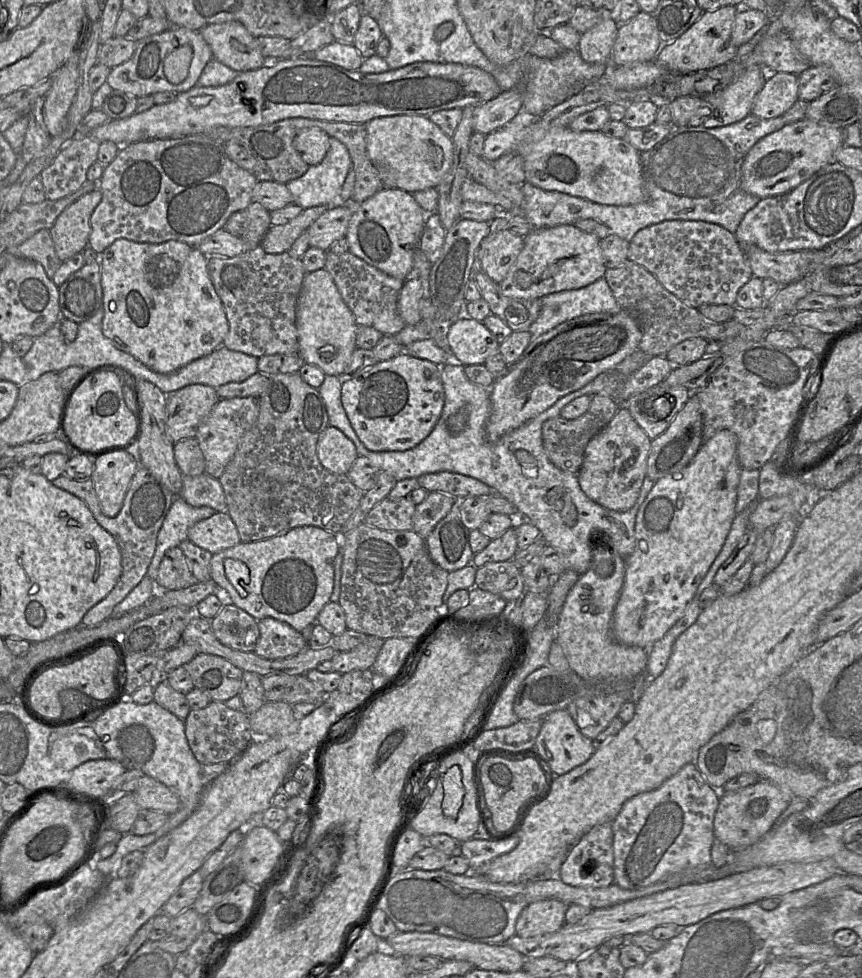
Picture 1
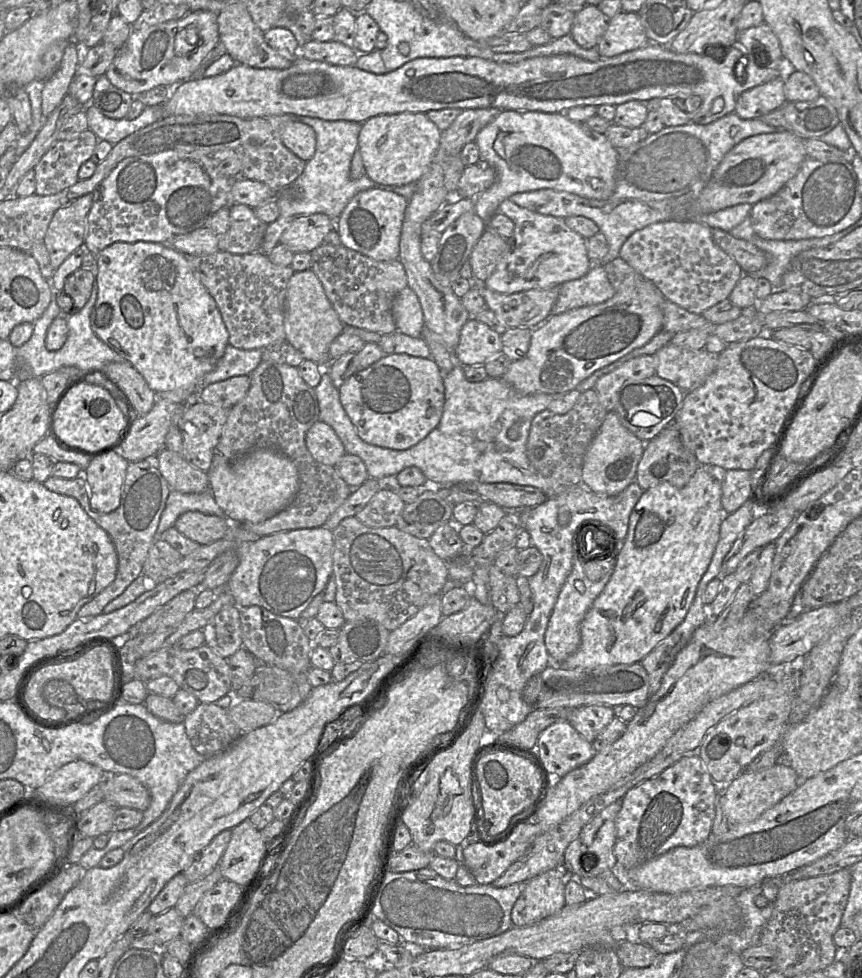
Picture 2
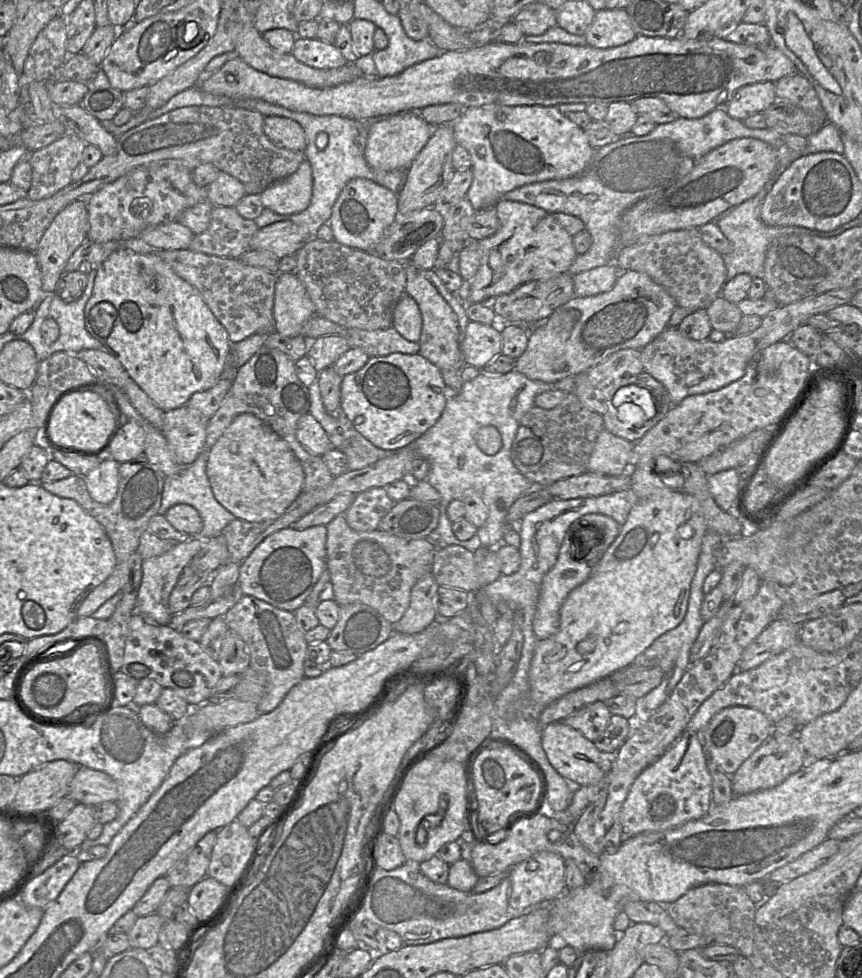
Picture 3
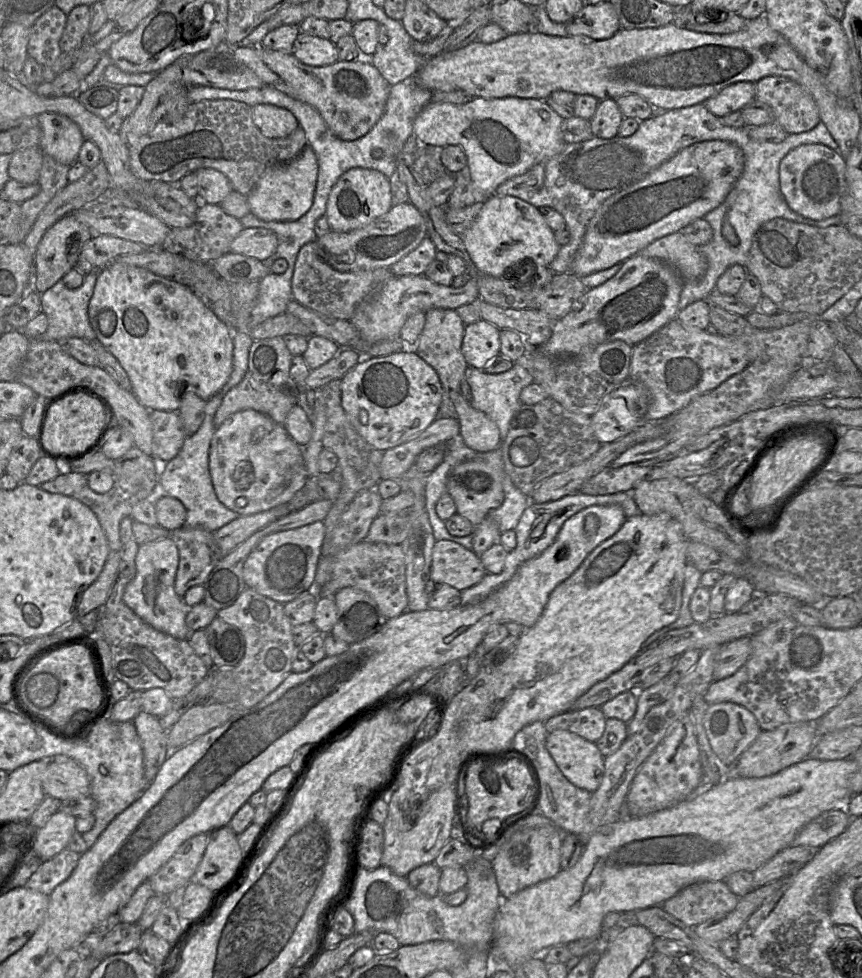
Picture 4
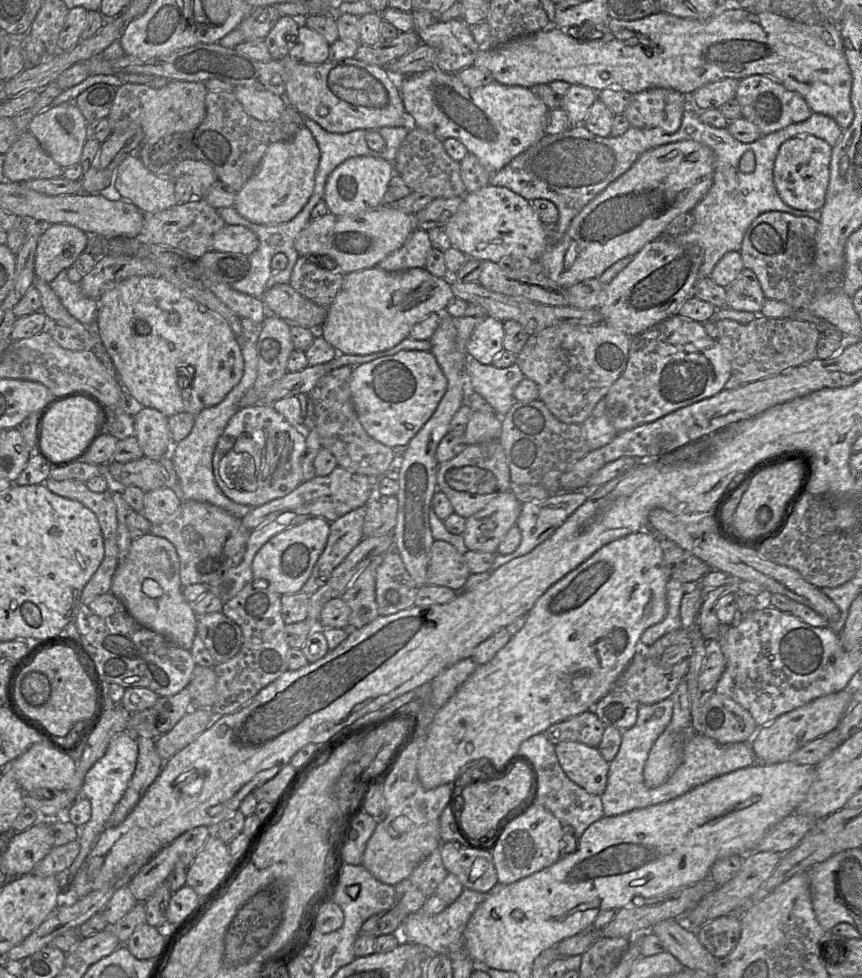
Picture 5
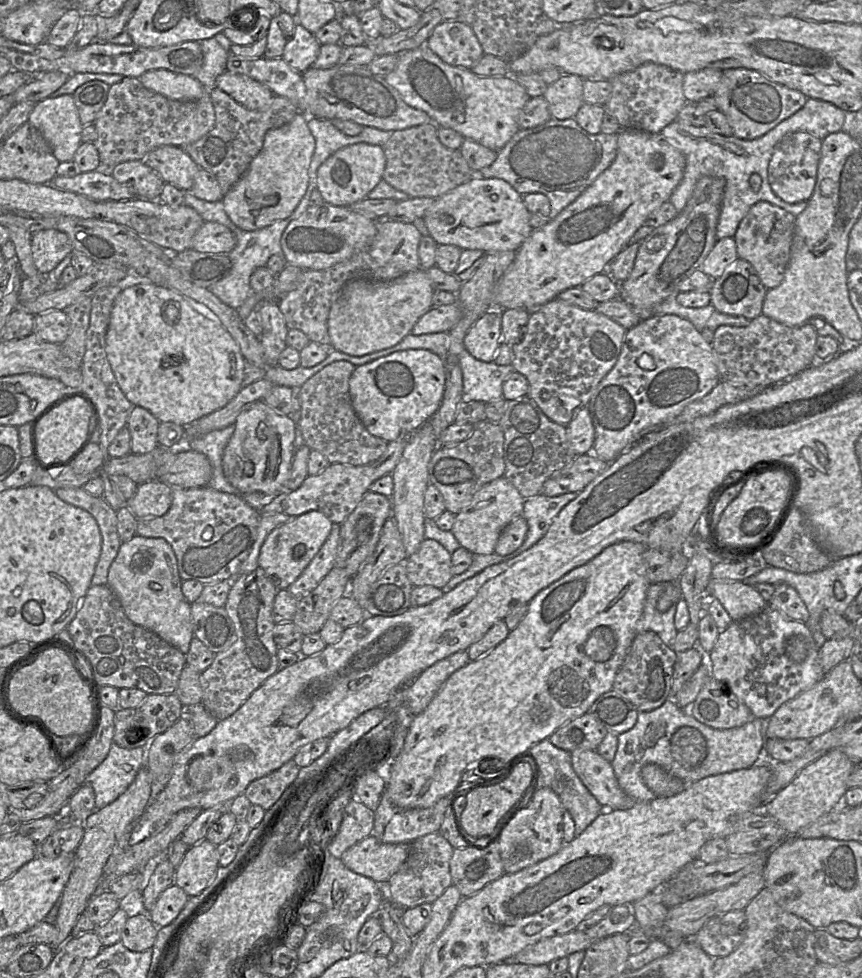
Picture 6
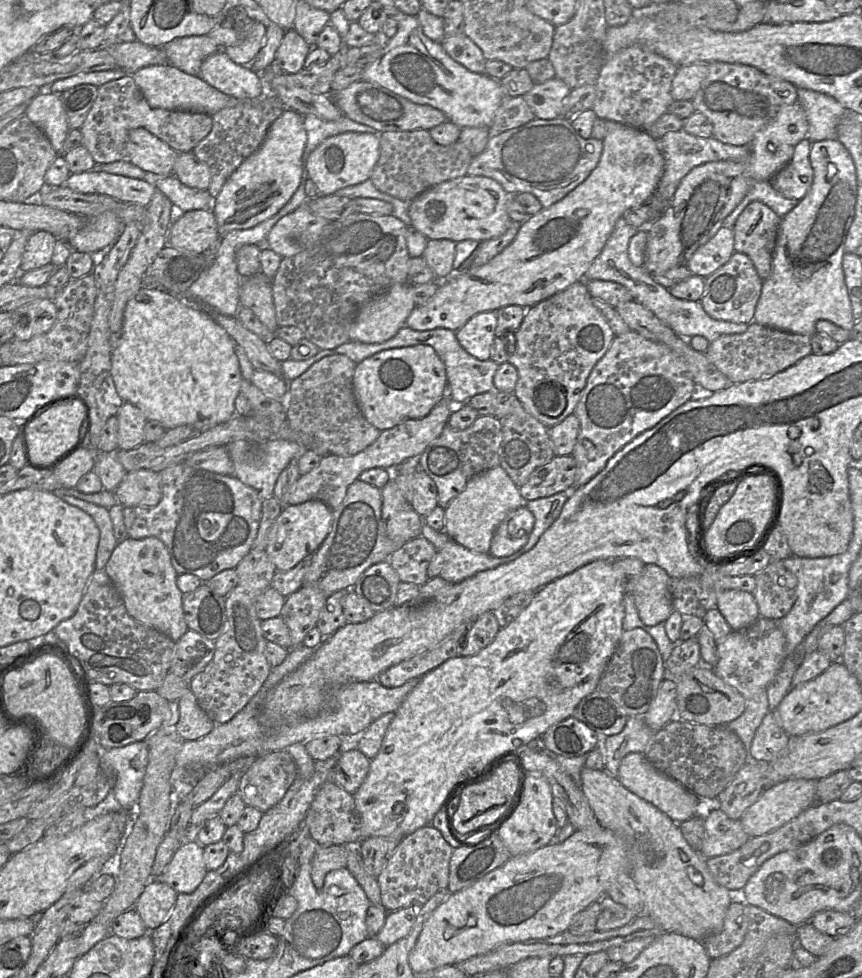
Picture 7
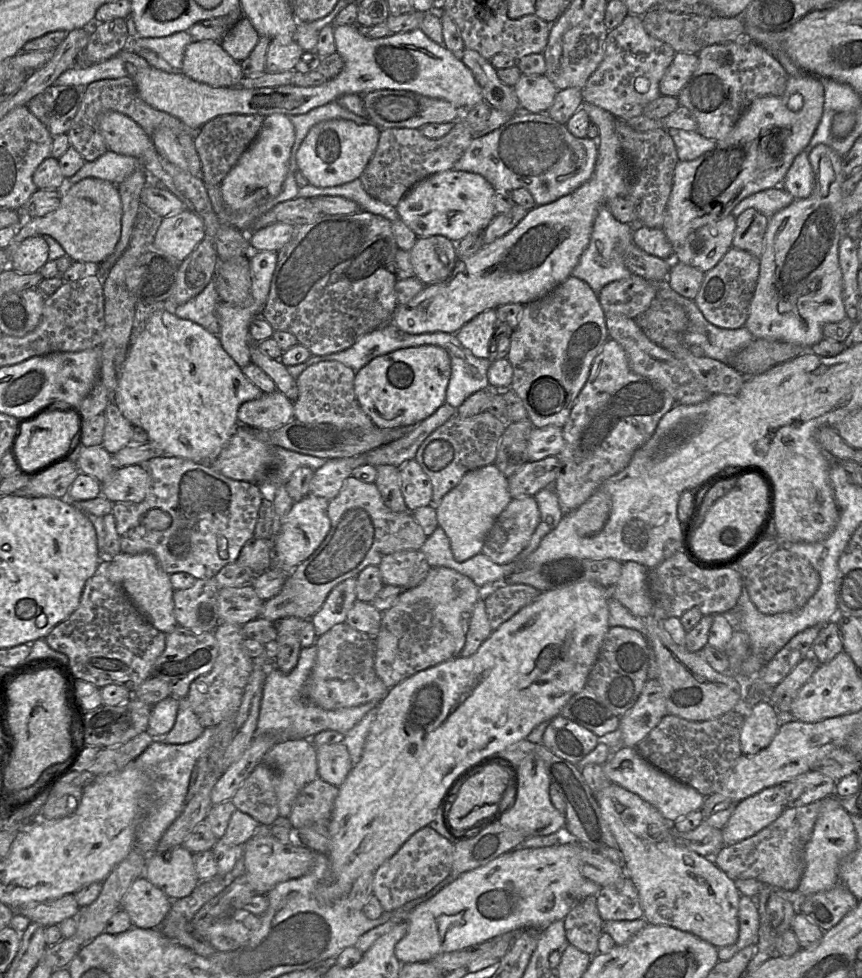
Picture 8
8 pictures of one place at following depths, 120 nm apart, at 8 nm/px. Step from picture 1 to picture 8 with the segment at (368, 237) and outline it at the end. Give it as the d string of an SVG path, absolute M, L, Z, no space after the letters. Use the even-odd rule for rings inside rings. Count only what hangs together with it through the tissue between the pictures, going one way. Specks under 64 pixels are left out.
M330 120L313 126L302 141L296 161L309 184L334 187L359 179L378 146L380 130L374 124L357 125L349 120Z

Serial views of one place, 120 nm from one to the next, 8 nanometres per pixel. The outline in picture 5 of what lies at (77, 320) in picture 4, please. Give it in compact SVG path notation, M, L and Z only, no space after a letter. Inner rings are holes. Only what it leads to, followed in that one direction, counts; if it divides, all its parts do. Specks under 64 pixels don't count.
M67 269L62 270L49 284L66 310L76 320L88 326L96 319L96 299L83 294L80 282L73 283L68 279Z

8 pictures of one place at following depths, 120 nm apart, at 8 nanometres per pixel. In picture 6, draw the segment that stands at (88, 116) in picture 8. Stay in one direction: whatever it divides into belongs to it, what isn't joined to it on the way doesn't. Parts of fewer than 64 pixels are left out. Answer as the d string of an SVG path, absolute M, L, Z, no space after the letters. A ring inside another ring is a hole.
M124 77L110 86L94 125L98 138L93 144L101 162L97 171L110 174L109 168L122 162L143 161L149 152L160 146L182 147L196 142L214 127L215 111L210 90L206 89L203 97L196 101L179 101L148 90L139 78Z

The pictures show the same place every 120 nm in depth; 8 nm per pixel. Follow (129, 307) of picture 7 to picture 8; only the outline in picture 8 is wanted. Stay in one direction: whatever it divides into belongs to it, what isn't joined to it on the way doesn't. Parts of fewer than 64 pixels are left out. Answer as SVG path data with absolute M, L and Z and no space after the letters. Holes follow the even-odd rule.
M164 307L152 313L140 332L134 333L132 327L130 346L113 402L133 426L147 432L149 443L157 445L163 456L211 464L240 425L239 407L263 394L223 349L218 336L193 321L177 317Z

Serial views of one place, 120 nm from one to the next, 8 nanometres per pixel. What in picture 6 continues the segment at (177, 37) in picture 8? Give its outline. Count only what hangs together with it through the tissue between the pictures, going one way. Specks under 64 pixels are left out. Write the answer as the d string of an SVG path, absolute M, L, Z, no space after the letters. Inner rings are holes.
M224 34L197 41L203 52L203 64L193 75L202 85L211 90L216 87L216 79L226 71L226 63L232 43Z

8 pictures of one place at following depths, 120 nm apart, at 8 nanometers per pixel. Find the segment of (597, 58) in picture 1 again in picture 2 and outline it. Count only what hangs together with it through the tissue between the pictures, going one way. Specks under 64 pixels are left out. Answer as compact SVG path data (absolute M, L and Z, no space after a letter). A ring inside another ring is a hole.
M586 4L575 13L570 35L582 48L597 48L608 26L608 18L594 5Z

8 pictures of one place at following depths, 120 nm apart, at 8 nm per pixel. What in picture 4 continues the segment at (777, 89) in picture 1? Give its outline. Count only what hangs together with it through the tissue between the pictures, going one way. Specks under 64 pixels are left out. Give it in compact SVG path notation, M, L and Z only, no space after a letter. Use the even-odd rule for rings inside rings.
M737 82L722 89L704 103L706 108L717 117L740 111L756 97L756 84Z

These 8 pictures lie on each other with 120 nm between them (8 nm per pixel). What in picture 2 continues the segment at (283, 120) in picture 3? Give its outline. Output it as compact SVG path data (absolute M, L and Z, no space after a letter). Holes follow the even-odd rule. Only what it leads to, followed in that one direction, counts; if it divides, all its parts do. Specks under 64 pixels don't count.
M288 122L281 130L281 141L298 158L308 162L316 151L316 133L301 122Z

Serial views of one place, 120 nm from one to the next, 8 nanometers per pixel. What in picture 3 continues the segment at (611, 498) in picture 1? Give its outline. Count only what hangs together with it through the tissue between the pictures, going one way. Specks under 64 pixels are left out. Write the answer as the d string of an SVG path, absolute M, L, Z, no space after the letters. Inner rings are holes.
M603 429L590 455L587 471L619 476L629 471L629 458L634 443Z

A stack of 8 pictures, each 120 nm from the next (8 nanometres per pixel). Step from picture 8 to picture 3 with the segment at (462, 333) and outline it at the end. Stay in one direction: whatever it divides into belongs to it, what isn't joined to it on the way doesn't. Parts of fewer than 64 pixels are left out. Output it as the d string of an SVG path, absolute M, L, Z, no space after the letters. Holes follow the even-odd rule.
M469 321L461 344L465 365L483 369L502 351L501 322L499 326Z

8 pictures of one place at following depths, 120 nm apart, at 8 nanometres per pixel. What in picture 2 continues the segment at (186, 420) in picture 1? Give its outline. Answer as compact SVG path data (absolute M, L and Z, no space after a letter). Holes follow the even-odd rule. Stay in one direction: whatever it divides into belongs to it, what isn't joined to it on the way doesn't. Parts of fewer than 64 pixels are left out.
M158 398L145 415L134 415L131 425L116 453L128 462L153 459L165 448L165 438L171 425L177 425L185 410L185 403Z

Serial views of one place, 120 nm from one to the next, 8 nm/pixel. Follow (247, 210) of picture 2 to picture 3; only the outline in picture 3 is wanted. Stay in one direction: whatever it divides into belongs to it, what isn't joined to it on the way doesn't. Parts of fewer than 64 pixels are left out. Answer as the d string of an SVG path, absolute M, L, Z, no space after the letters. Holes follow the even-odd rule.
M214 206L208 228L194 236L189 250L238 259L251 250L251 240L258 230L254 220L242 217L235 207Z

